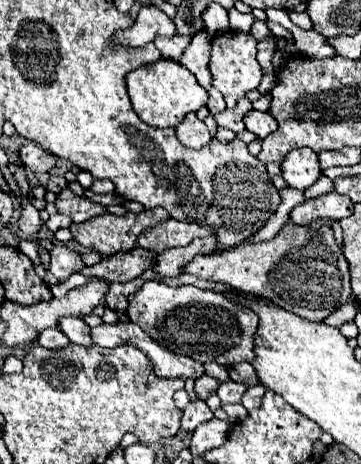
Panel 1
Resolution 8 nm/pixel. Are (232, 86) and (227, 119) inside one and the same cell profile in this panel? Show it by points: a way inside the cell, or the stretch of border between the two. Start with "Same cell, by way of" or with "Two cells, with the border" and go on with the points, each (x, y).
Two cells, with the border (226, 109), (233, 108), (234, 106), (236, 106), (240, 98), (246, 97)

